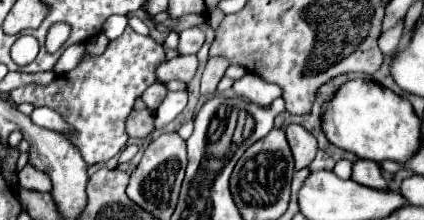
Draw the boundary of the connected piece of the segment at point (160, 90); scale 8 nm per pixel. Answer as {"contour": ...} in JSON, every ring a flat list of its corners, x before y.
{"contour":[[157,80,157,82,153,82,153,84,143,92,141,98,143,98,143,102,145,102,145,106,147,106,149,110,157,110,159,104,163,102,165,94,167,94,167,86]]}

